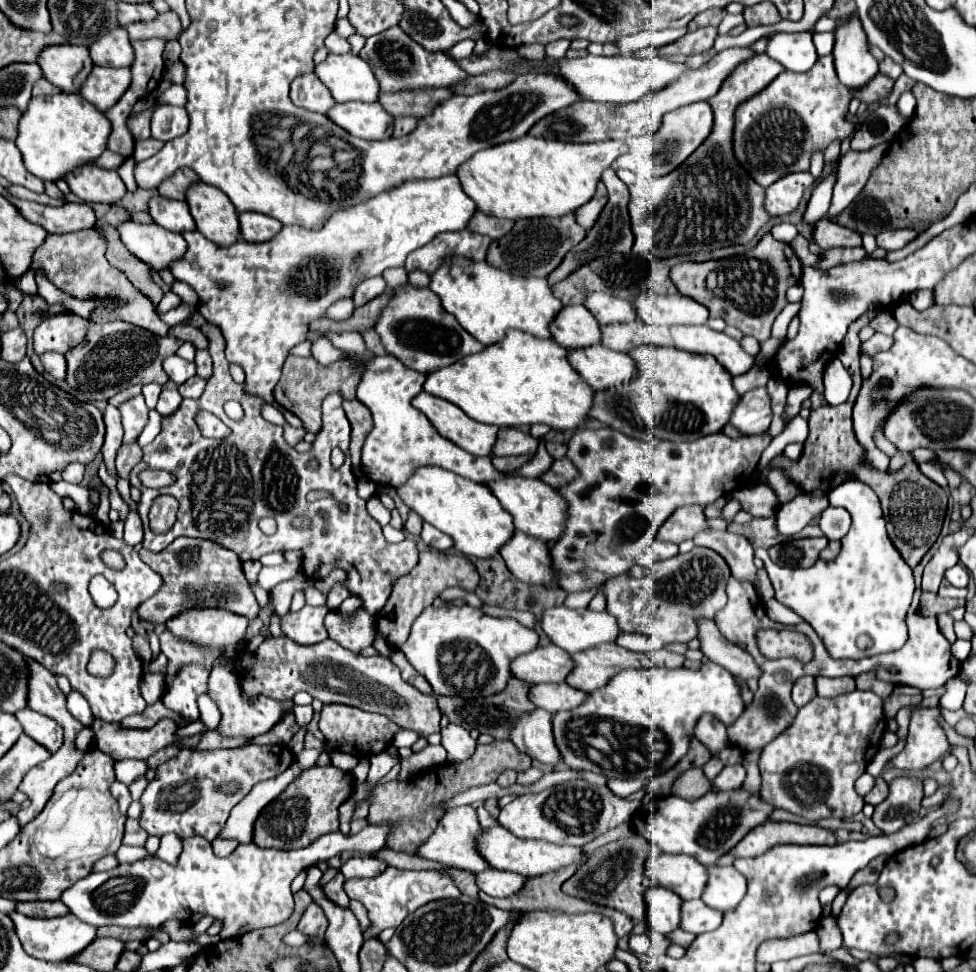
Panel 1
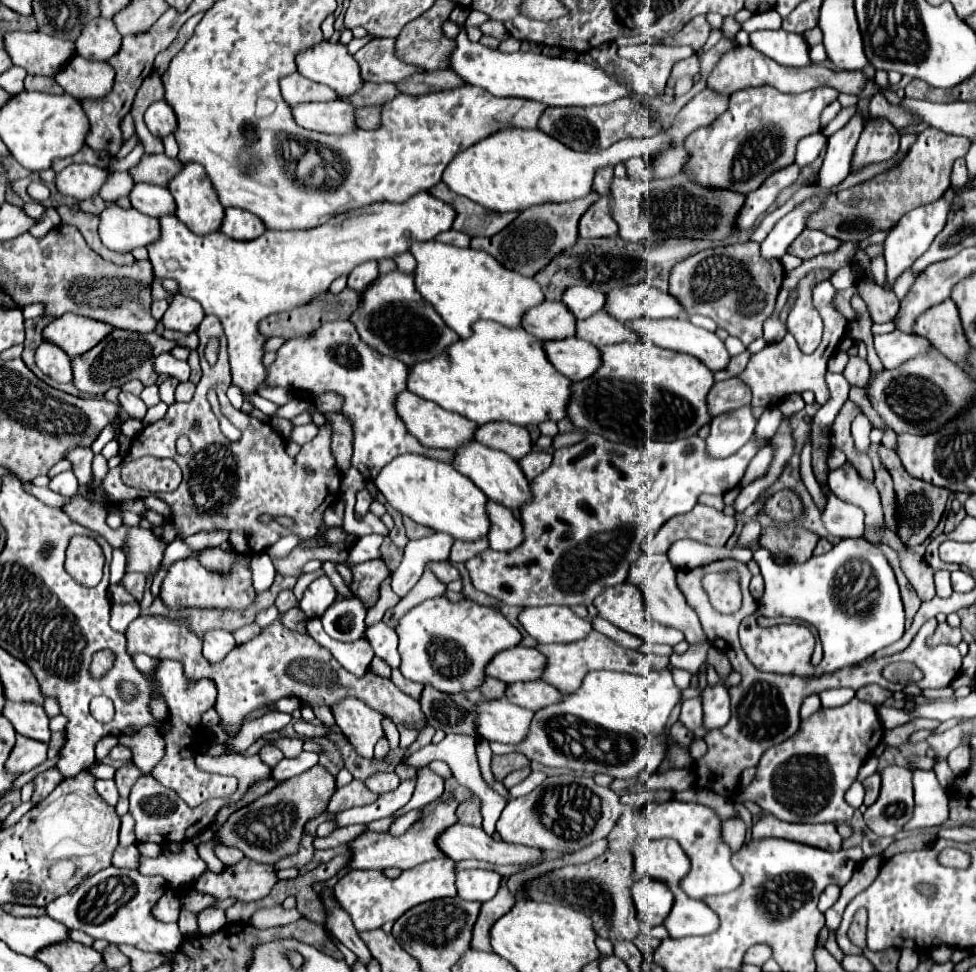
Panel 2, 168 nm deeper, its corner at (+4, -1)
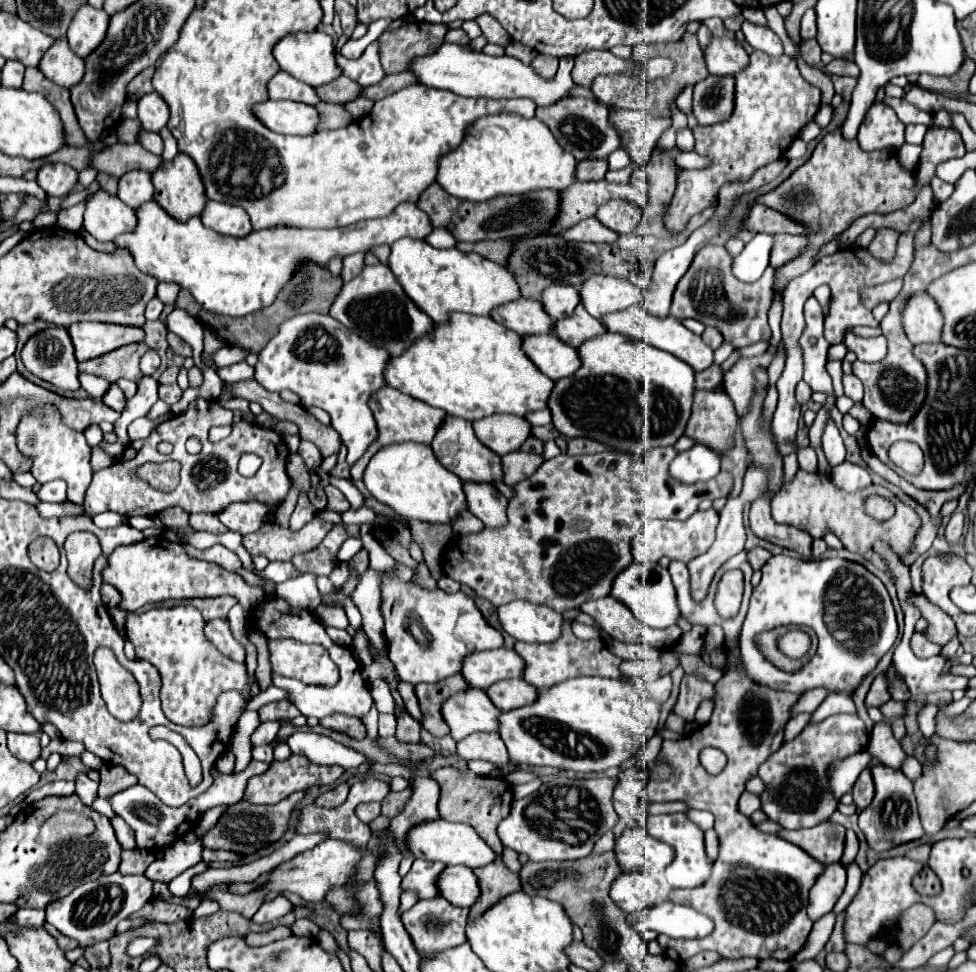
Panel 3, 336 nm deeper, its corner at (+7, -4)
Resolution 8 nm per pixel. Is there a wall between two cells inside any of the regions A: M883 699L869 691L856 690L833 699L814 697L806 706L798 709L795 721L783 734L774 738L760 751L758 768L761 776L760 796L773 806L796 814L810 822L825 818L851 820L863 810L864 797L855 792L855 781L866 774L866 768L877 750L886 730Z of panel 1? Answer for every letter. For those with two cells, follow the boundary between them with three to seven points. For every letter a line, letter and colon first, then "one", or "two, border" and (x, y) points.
A: one

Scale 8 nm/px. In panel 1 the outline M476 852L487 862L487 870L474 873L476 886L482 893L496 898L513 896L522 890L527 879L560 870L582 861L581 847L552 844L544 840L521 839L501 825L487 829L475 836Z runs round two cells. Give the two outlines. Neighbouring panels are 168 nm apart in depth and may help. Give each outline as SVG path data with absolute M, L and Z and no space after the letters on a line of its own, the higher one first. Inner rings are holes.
M501 825L481 829L481 832L475 836L475 840L476 852L487 862L488 867L516 872L527 879L548 874L567 865L574 865L577 861L582 861L581 847L552 844L552 842L544 840L521 839Z
M488 867L483 872L474 873L476 886L482 893L496 898L513 896L526 885L527 878L516 872L496 870Z

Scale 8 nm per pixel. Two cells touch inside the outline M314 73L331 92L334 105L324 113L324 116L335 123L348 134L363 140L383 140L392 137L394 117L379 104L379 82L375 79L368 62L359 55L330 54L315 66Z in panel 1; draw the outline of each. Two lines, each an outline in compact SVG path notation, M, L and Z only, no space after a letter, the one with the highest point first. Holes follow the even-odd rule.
M330 54L315 66L314 73L331 92L336 103L378 101L379 82L368 62L359 55Z
M379 102L334 103L324 116L348 134L363 140L383 140L392 137L394 117Z

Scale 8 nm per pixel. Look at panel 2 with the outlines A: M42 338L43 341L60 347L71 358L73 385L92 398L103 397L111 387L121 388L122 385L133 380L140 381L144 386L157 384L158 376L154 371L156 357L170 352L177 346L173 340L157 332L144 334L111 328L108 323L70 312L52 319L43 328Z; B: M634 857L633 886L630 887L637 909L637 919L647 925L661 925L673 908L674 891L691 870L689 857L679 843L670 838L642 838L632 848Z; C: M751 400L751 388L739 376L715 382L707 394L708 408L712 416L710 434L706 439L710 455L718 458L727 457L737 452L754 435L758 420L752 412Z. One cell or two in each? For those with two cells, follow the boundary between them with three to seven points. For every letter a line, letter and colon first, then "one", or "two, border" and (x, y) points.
A: two, border (112, 328), (93, 346), (71, 360)
B: two, border (634, 882), (643, 877), (654, 878), (673, 891)
C: two, border (749, 404), (716, 414), (712, 418)

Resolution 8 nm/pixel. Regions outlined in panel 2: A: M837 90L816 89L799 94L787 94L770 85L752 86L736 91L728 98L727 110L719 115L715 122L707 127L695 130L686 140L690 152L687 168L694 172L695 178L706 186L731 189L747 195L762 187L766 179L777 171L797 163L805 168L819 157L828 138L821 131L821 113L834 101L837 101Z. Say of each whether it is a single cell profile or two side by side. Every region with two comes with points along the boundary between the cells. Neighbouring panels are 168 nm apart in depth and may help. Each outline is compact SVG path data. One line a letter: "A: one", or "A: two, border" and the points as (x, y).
A: two, border (821, 132), (807, 134), (796, 144), (795, 162)

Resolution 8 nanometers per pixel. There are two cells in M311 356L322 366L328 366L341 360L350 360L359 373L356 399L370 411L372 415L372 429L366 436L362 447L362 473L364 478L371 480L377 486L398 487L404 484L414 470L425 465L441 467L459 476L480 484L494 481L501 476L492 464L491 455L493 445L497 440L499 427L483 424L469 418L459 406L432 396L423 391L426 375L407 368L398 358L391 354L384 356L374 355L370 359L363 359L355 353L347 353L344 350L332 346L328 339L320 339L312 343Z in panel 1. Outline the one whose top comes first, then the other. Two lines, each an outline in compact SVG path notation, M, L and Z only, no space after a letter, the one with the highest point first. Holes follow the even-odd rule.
M328 339L312 343L311 356L322 366L341 360L350 360L359 373L356 399L370 411L372 429L362 447L362 473L377 486L398 487L404 484L414 470L425 465L441 467L480 484L501 476L492 464L491 456L473 456L463 448L441 437L422 412L415 409L411 400L423 391L426 375L407 368L391 354L374 355L363 359L355 353L332 346Z
M421 391L410 402L415 409L422 412L429 419L431 426L437 430L437 433L442 438L460 446L468 454L473 454L473 456L484 457L492 455L493 445L497 440L497 433L500 430L499 427L473 420L456 404L443 400L443 398L438 398L438 396L432 396L427 391Z

